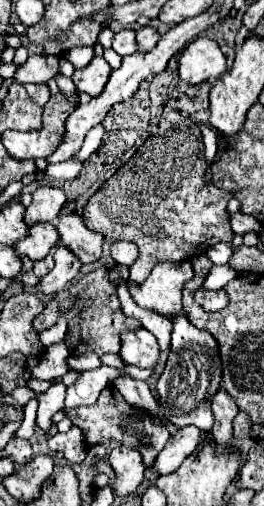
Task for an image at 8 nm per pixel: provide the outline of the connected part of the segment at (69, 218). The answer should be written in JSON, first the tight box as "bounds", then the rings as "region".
{"bounds":[57,208,103,264],"region":[[[63,208],[57,222],[57,230],[61,236],[61,244],[73,250],[83,264],[91,264],[101,256],[103,236],[95,230],[89,230],[83,216],[75,210]]]}

